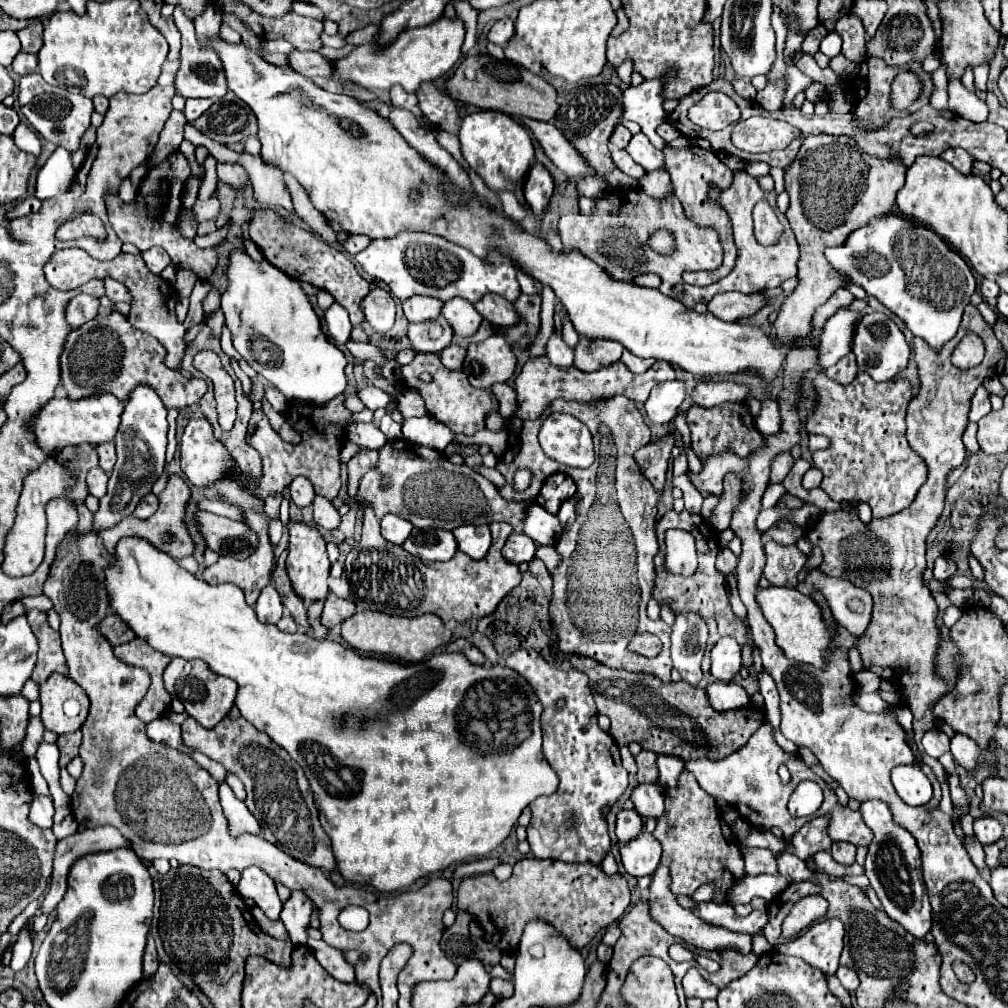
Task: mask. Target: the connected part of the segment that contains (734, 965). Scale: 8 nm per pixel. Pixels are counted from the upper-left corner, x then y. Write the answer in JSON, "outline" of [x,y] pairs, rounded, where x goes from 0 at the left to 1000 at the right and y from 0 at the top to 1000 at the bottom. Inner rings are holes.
{"outline":[[[687,939],[687,943],[694,945],[694,947],[700,947],[700,949],[704,949],[704,951],[714,955],[712,965],[702,965],[700,961],[694,961],[694,967],[698,967],[698,971],[702,971],[702,973],[712,973],[714,981],[720,979],[724,973],[740,967],[752,955],[752,951],[754,951],[748,945],[736,947],[734,943],[732,945],[730,943],[716,943],[716,945],[712,945],[712,943],[698,943],[698,941],[692,943],[690,939]]]}

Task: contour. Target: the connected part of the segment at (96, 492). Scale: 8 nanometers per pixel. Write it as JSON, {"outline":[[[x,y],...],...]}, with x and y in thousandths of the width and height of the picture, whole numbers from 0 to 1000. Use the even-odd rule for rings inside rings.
{"outline":[[[93,463],[93,465],[89,465],[89,469],[85,473],[85,479],[87,479],[87,489],[101,495],[101,491],[105,491],[107,471],[99,463]]]}

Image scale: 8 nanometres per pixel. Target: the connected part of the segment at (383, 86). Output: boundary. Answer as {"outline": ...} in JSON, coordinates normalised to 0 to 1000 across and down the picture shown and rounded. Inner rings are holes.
{"outline":[[[438,15],[437,19],[419,29],[407,29],[397,33],[397,37],[387,47],[375,49],[367,43],[351,47],[343,57],[335,57],[329,61],[329,78],[349,80],[361,88],[371,90],[373,94],[387,90],[391,84],[399,84],[405,92],[411,92],[419,80],[431,80],[452,64],[452,61],[456,59],[460,35],[462,27],[456,17],[446,19]]]}

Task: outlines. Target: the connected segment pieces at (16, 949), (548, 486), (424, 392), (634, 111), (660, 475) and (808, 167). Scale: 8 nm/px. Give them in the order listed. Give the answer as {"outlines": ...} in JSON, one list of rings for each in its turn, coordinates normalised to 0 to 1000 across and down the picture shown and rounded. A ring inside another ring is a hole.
{"outlines":[[[[23,920],[18,926],[16,936],[13,938],[10,960],[14,963],[20,963],[25,960],[31,950],[32,941],[32,933],[26,921]]],[[[550,469],[550,471],[546,471],[542,475],[536,491],[532,493],[532,499],[538,501],[544,509],[552,511],[554,505],[556,505],[556,501],[562,495],[565,495],[569,489],[571,489],[569,477],[563,471],[560,471],[560,469]]],[[[415,350],[411,354],[411,358],[407,362],[399,364],[399,380],[403,384],[409,384],[413,388],[417,388],[417,392],[423,398],[423,406],[425,410],[435,416],[437,420],[440,420],[442,424],[446,424],[446,428],[450,430],[460,430],[460,432],[470,432],[472,428],[480,426],[480,416],[484,408],[494,408],[494,398],[486,388],[478,388],[478,386],[470,386],[462,372],[458,368],[444,368],[438,360],[435,352],[429,350]],[[425,368],[431,378],[429,380],[419,380],[415,376],[417,370]]],[[[639,78],[633,86],[623,86],[619,90],[619,118],[635,122],[637,130],[645,136],[649,146],[659,148],[659,138],[651,134],[651,126],[659,120],[659,78]]],[[[663,434],[663,436],[655,436],[655,438],[645,438],[641,443],[633,445],[629,449],[637,471],[641,471],[641,475],[649,481],[653,491],[659,489],[663,453],[665,453],[667,443],[669,443],[669,438]]],[[[815,134],[815,142],[812,146],[800,146],[800,150],[792,150],[786,166],[778,168],[778,182],[780,189],[784,191],[784,205],[780,209],[780,215],[790,231],[792,245],[794,245],[794,257],[792,257],[792,283],[790,287],[778,297],[772,316],[768,318],[770,322],[770,332],[776,336],[778,342],[786,340],[788,336],[796,336],[798,332],[804,332],[804,320],[808,309],[817,303],[823,293],[835,285],[839,285],[843,279],[839,273],[833,269],[827,269],[827,265],[821,261],[817,247],[819,245],[831,245],[835,243],[841,233],[853,225],[859,225],[865,217],[881,213],[887,199],[889,191],[895,188],[899,176],[899,164],[887,156],[887,158],[871,158],[865,154],[859,154],[857,150],[851,148],[847,138],[841,134]]]]}

